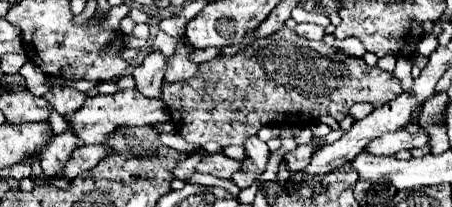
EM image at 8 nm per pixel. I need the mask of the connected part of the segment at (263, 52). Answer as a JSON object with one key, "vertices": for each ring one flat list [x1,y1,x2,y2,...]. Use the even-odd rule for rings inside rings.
{"vertices":[[286,26,272,34,272,38,256,40,250,48,240,50,232,58,214,58,200,64,198,72,188,80,188,92,186,82,164,84,162,88,162,100,170,110,172,124,186,142,192,142,196,146,204,146,210,140,222,146,242,146,248,136,258,134,260,126,304,126,306,120,316,120,320,116,342,120,352,104,368,102,378,108,388,104,396,96,400,96,400,82,394,78,394,74,380,68,370,68,362,58,340,54,326,42,300,38,294,30]]}

